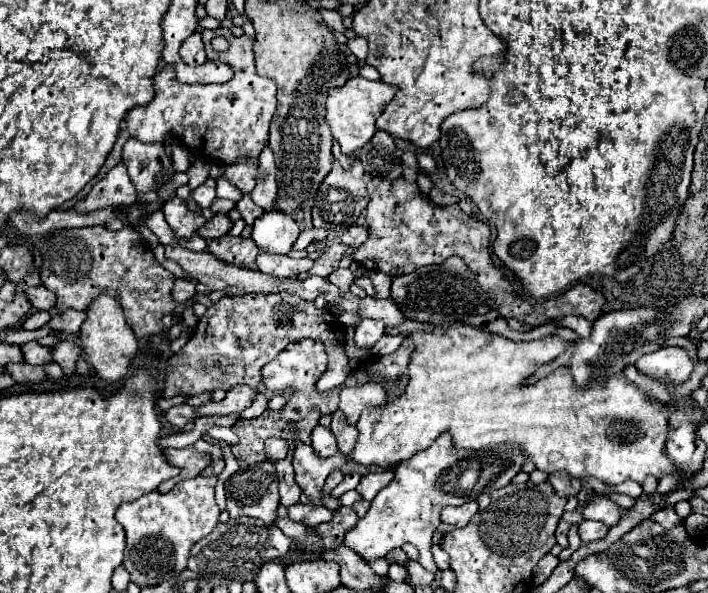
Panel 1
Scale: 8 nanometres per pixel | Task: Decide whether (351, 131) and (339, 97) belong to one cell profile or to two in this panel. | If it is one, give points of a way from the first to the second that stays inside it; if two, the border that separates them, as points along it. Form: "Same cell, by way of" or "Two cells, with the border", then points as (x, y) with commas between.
Same cell, by way of (334, 112)

